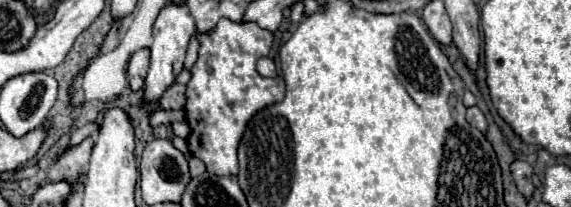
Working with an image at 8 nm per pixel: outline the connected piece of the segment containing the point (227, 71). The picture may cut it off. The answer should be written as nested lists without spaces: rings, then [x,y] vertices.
[[[222,18],[222,20],[218,22],[218,26],[216,26],[210,34],[198,34],[198,38],[200,38],[198,60],[196,60],[196,64],[192,66],[192,70],[190,70],[190,72],[192,72],[192,78],[190,78],[190,82],[186,84],[186,118],[188,118],[188,126],[192,128],[192,134],[188,136],[188,146],[190,146],[192,156],[200,158],[200,160],[206,164],[206,170],[208,170],[210,174],[228,176],[228,174],[236,174],[236,172],[238,172],[236,150],[238,150],[238,142],[240,142],[240,138],[242,138],[242,132],[244,132],[244,128],[246,128],[246,122],[248,122],[258,110],[262,110],[264,106],[270,106],[270,104],[280,102],[280,100],[284,98],[284,80],[282,80],[282,78],[264,78],[264,76],[260,76],[260,74],[256,72],[256,60],[262,58],[262,56],[268,56],[270,46],[272,46],[272,32],[268,32],[268,30],[258,30],[258,26],[254,26],[254,24],[246,26],[244,22],[234,24],[234,22],[230,22],[228,18]]]

